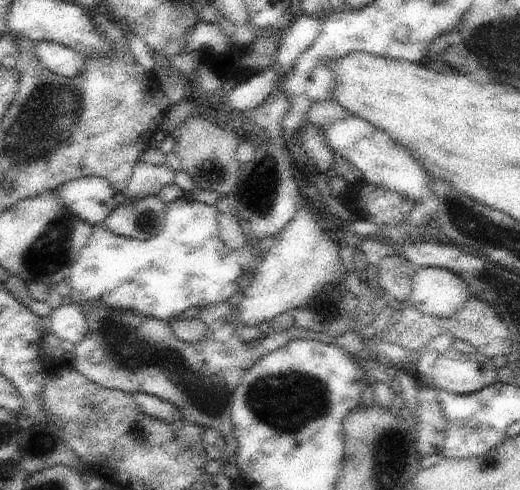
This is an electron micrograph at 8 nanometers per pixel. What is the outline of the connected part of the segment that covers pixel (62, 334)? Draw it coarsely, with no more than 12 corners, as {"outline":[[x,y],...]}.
{"outline":[[62,304],[50,316],[52,332],[77,346],[89,332],[78,304]]}

